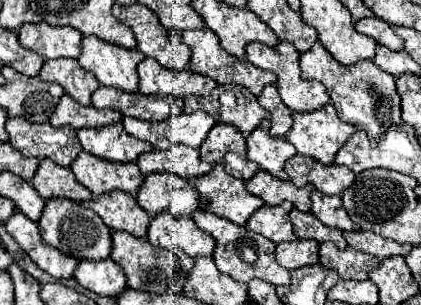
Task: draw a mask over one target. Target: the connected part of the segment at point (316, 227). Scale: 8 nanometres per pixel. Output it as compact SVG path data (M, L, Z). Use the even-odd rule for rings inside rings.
M291 209L289 217L291 217L293 233L297 235L297 239L315 239L319 243L331 241L339 249L345 249L347 247L347 243L343 239L343 231L339 231L337 227L323 225L313 213L303 213L299 209Z

